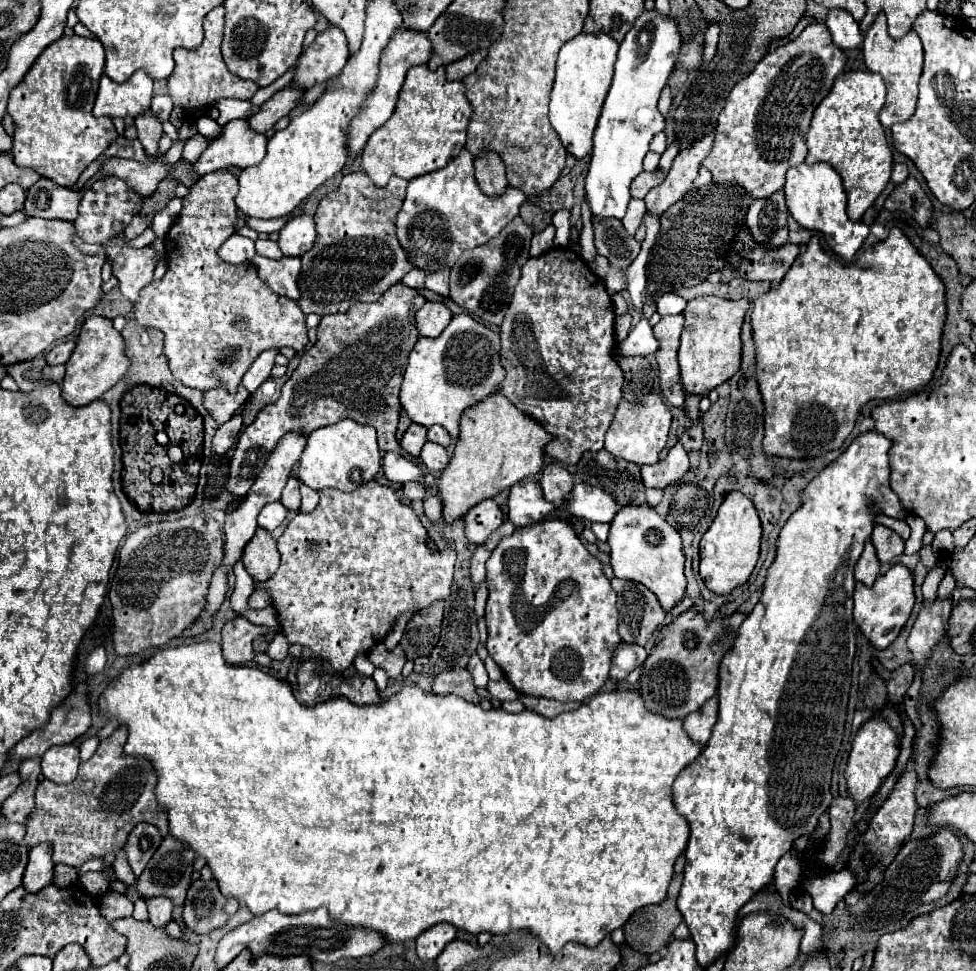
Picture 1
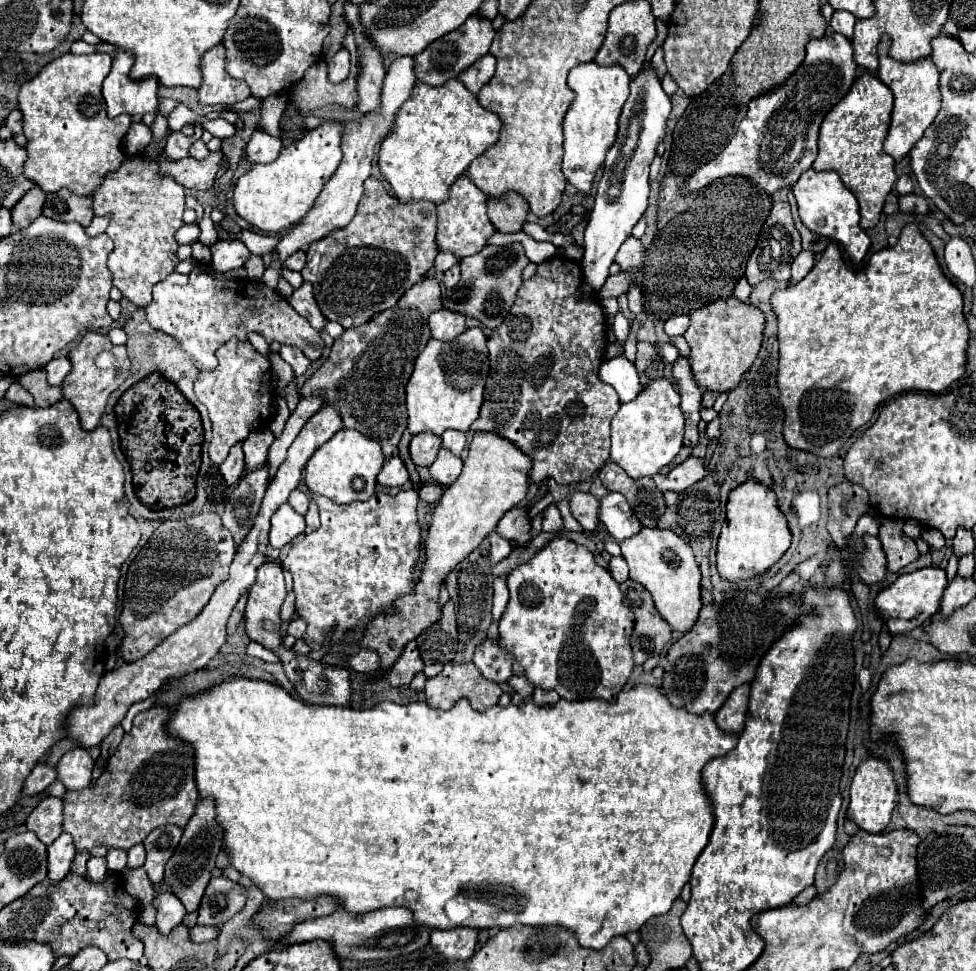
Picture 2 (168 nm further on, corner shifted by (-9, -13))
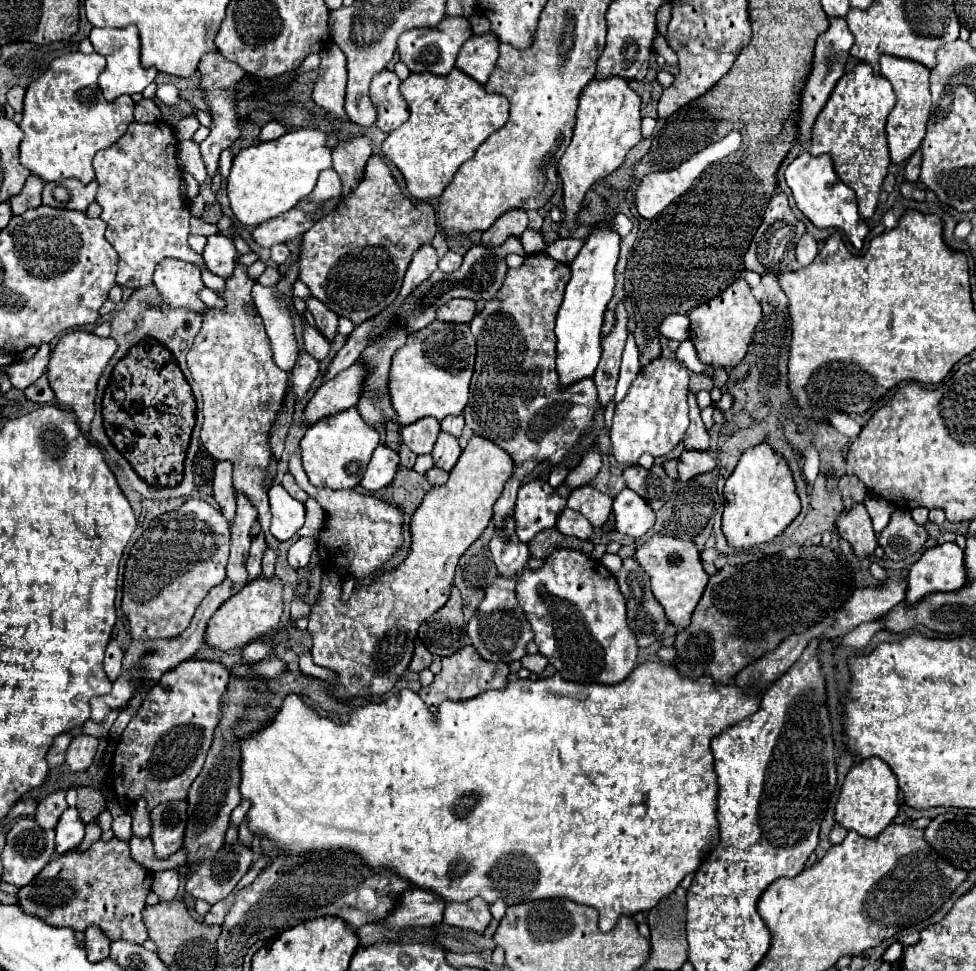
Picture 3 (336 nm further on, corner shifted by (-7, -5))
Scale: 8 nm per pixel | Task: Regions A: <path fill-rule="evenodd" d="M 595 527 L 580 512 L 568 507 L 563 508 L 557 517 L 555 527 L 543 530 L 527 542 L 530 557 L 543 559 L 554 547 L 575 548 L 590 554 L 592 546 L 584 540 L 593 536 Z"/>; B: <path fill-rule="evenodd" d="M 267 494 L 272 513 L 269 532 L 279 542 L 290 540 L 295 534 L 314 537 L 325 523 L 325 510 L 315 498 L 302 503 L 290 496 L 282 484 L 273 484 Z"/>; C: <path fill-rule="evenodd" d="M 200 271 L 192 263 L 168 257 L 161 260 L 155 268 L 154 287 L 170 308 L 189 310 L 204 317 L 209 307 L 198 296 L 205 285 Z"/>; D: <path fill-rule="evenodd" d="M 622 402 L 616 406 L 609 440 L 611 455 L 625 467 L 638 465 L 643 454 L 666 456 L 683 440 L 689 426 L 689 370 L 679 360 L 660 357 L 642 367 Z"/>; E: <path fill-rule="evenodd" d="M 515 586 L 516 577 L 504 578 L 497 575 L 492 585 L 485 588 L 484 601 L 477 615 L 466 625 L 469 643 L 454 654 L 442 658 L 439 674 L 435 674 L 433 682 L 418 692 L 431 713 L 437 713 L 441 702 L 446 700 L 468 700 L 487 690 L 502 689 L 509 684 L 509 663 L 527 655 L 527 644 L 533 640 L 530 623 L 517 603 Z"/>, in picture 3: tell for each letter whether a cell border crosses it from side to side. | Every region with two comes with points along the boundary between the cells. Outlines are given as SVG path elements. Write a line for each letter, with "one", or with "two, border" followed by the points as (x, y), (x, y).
A: two, border (554, 527), (565, 534), (575, 535), (583, 540)
B: two, border (304, 503), (304, 521), (297, 530), (297, 533)
C: one
D: one
E: two, border (468, 643), (485, 659), (508, 664)

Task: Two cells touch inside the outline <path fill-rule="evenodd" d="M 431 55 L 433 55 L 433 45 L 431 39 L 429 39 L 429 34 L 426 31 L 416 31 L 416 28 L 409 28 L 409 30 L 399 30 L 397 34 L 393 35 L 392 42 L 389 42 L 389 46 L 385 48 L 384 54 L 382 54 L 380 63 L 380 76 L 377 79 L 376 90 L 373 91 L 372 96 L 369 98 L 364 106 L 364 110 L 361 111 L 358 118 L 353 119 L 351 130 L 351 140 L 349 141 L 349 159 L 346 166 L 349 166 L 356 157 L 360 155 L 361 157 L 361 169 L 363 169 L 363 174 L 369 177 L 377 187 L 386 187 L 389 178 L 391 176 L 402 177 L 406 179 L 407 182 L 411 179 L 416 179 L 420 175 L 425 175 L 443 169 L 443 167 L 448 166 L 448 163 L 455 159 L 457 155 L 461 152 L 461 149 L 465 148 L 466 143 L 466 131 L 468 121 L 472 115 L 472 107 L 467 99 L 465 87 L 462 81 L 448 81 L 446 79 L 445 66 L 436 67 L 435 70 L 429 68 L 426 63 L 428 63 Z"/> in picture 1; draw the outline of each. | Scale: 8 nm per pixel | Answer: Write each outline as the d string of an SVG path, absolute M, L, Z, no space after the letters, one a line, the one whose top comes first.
M409 28L409 30L399 30L397 34L393 35L392 42L389 42L389 46L382 54L376 90L366 102L364 110L361 111L358 118L353 119L352 126L350 126L351 140L349 141L349 159L346 166L349 166L360 155L371 133L384 125L393 114L399 91L406 79L407 70L410 67L428 63L431 55L433 55L433 45L428 32Z
M426 64L410 67L399 91L393 114L384 125L371 133L360 153L362 173L375 186L386 187L391 176L402 177L408 182L420 175L443 169L465 148L467 125L471 115L472 107L462 81L448 81L445 66L436 67L435 70Z

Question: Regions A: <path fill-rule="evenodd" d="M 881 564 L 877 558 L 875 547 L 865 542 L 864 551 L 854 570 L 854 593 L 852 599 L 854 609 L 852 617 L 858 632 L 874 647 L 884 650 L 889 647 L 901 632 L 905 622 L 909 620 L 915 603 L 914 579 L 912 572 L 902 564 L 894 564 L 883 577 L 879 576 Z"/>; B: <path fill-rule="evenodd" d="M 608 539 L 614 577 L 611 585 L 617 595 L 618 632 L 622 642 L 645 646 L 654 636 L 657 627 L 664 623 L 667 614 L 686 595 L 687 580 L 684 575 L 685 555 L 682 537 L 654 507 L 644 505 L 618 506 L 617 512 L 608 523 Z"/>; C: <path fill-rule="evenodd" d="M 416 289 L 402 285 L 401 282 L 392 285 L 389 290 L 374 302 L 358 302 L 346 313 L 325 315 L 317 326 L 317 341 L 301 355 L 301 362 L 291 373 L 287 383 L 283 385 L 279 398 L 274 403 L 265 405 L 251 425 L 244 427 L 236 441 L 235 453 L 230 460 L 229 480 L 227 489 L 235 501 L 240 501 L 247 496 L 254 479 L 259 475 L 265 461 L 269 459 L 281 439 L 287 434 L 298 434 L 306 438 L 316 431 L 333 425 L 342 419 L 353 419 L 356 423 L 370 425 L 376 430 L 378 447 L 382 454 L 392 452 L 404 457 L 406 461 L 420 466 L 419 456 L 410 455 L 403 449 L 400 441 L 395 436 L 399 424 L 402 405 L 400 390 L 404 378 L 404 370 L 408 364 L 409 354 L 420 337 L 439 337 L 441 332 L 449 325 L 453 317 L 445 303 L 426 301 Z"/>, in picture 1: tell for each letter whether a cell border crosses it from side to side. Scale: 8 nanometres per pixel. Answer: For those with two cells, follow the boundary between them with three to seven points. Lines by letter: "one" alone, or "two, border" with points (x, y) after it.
A: two, border (879, 576), (868, 586), (862, 582), (856, 582)
B: two, border (615, 578), (642, 583), (668, 611)
C: two, border (427, 301), (414, 314), (415, 328), (419, 338)

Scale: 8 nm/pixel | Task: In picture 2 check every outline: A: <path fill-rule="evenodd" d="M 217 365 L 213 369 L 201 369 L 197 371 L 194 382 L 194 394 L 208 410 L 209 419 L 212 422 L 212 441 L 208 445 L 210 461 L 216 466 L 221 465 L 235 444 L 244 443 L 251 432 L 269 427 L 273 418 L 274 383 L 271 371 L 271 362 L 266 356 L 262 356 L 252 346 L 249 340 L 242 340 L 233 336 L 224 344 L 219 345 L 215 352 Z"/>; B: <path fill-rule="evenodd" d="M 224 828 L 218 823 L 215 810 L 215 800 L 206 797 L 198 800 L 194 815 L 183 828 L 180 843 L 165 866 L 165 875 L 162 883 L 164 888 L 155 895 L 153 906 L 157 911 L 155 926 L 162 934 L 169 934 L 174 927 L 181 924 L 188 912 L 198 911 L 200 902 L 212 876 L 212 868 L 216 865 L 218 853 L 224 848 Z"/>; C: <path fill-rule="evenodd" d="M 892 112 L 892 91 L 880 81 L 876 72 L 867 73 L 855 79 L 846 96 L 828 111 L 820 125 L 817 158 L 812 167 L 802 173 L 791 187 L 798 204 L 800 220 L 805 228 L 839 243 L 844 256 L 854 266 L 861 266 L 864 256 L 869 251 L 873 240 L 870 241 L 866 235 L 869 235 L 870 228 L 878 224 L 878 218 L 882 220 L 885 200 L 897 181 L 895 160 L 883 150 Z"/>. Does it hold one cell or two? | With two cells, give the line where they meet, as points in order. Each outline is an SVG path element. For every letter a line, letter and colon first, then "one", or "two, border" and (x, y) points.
A: one
B: two, border (164, 887), (174, 894), (187, 911)
C: two, border (811, 168), (832, 170), (837, 175), (841, 183), (858, 202), (858, 222), (867, 231)

